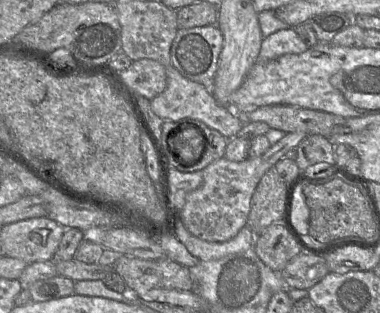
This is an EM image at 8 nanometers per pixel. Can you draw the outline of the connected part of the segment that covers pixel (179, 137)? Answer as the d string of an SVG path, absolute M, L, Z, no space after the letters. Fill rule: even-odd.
M188 127L175 134L169 133L168 148L180 164L192 166L200 160L206 139L196 127Z

